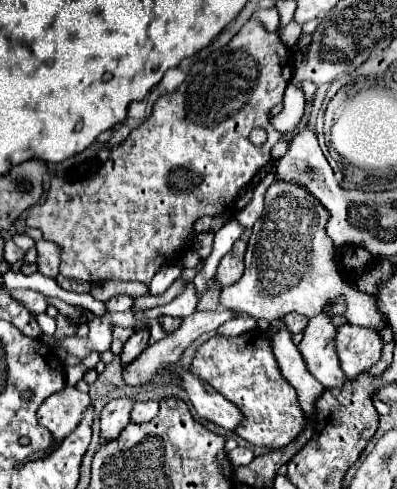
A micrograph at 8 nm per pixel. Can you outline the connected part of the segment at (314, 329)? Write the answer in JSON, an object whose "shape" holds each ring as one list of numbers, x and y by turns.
{"shape":[[318,315,308,321,298,351,308,365,308,371,326,387,342,387,348,379,344,377,338,355,334,351,334,325,326,315]]}

